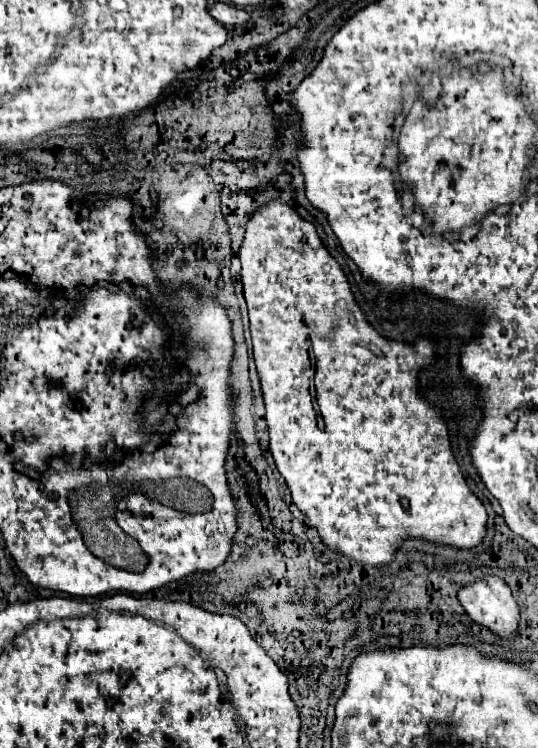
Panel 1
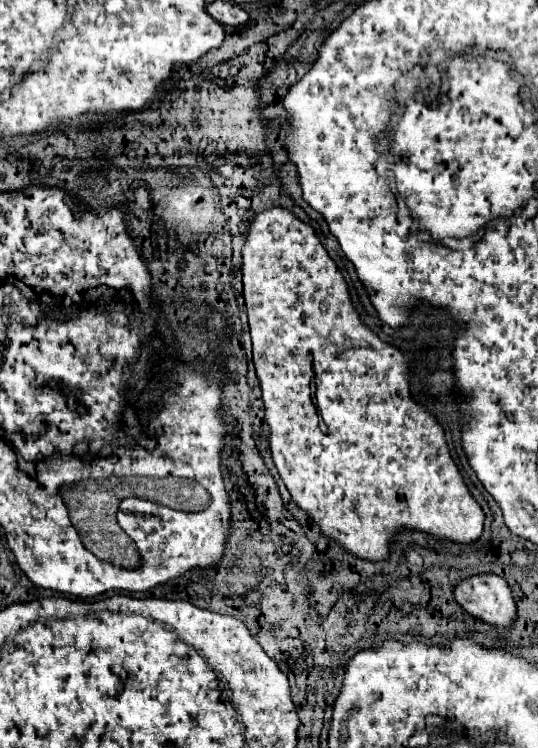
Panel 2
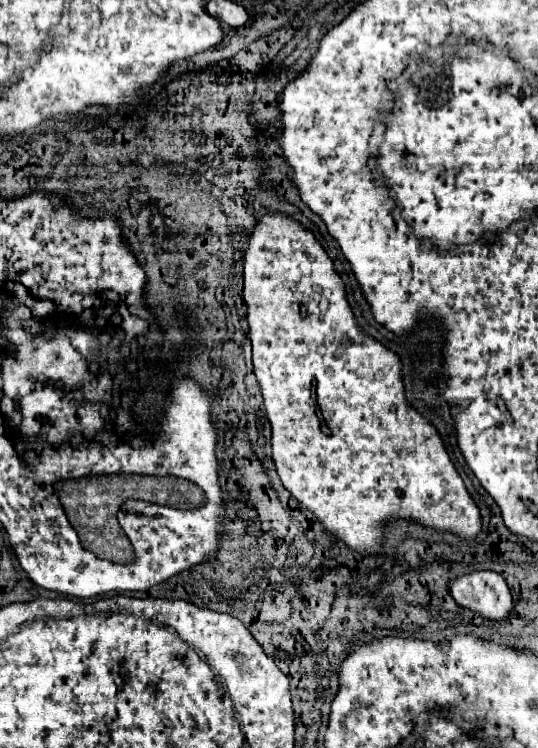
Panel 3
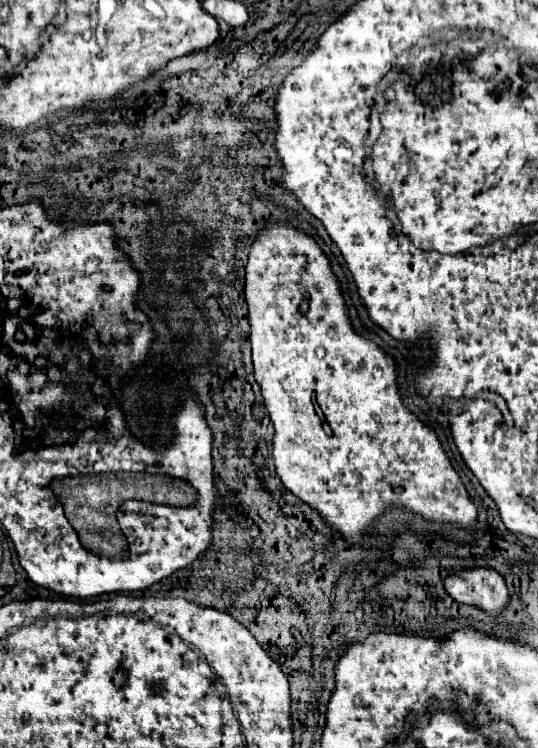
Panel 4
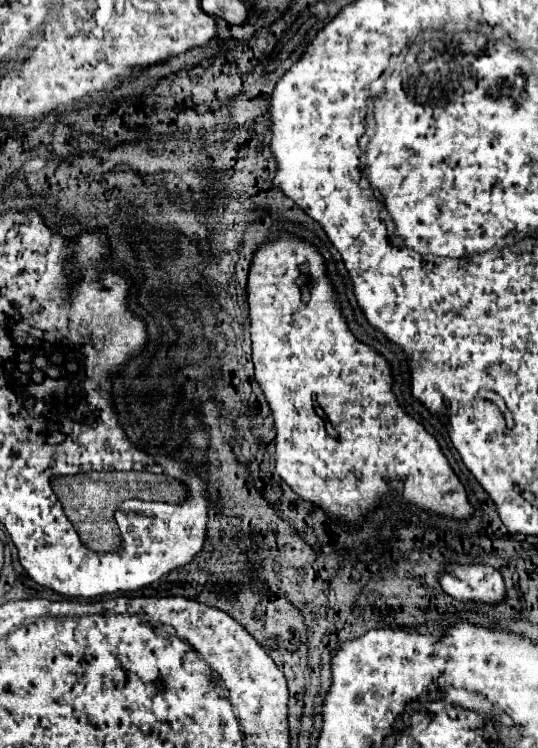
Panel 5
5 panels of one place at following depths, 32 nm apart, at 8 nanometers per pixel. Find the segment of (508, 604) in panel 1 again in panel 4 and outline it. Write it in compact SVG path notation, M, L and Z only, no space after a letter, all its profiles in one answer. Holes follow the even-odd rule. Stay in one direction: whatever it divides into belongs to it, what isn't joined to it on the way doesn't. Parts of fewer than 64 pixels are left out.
M474 568L456 576L448 576L444 586L458 604L476 606L492 616L500 616L510 604L504 578L490 568Z

